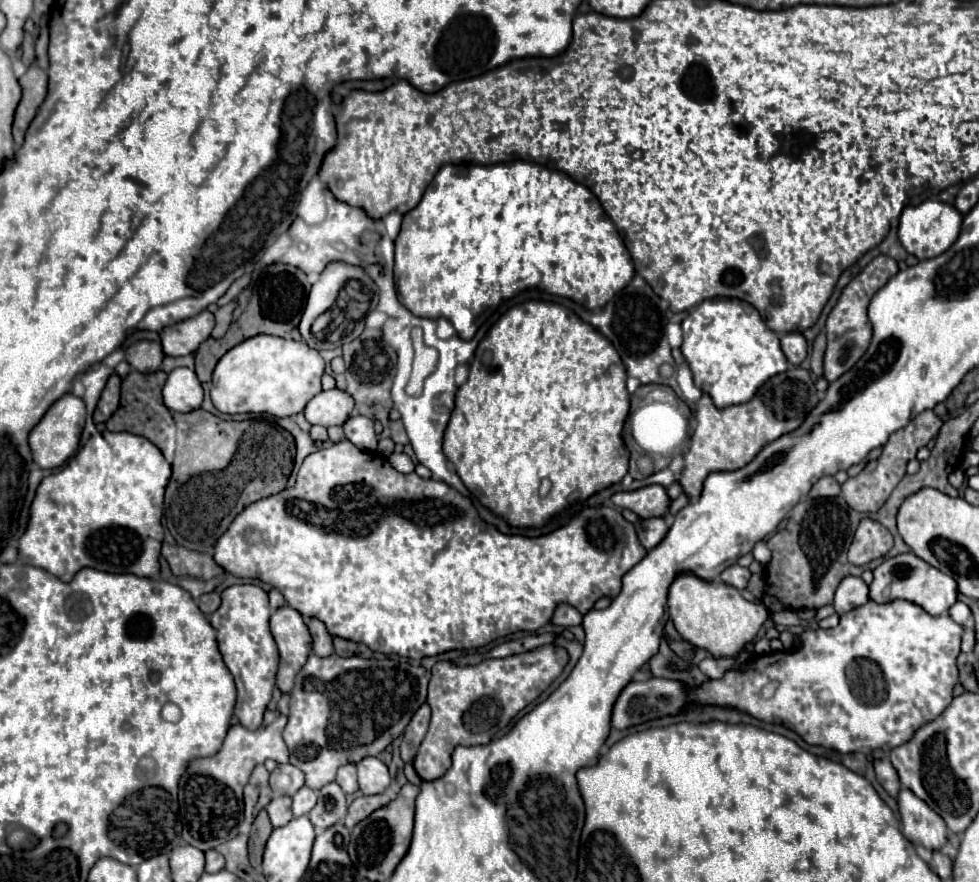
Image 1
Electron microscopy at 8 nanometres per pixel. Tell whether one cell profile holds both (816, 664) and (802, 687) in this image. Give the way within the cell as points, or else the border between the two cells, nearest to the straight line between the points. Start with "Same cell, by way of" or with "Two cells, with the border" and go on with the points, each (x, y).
Same cell, by way of (797, 682)

